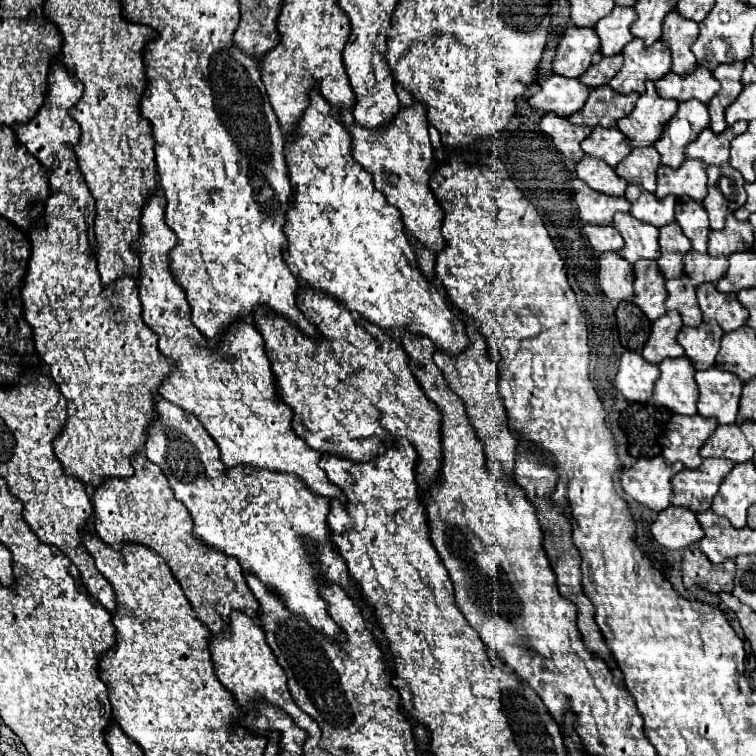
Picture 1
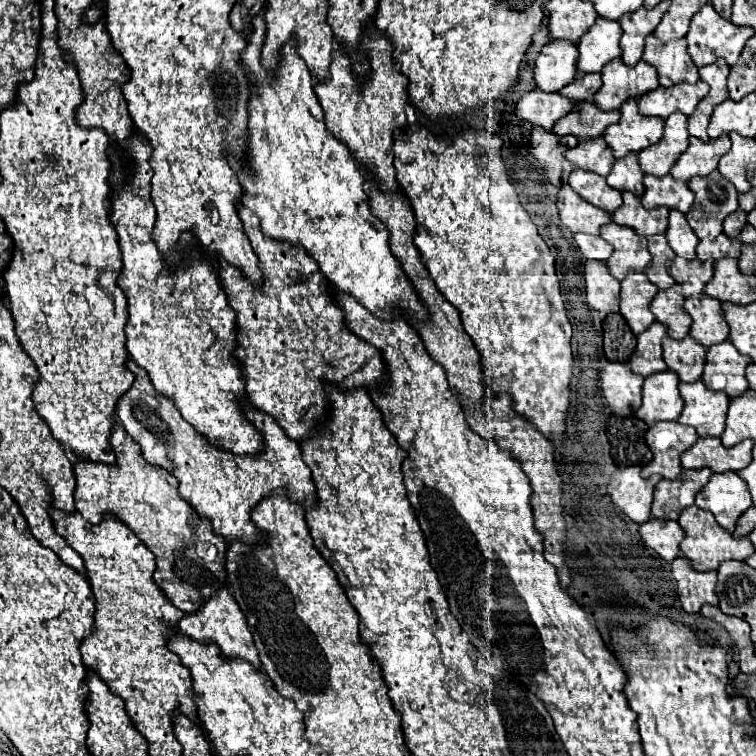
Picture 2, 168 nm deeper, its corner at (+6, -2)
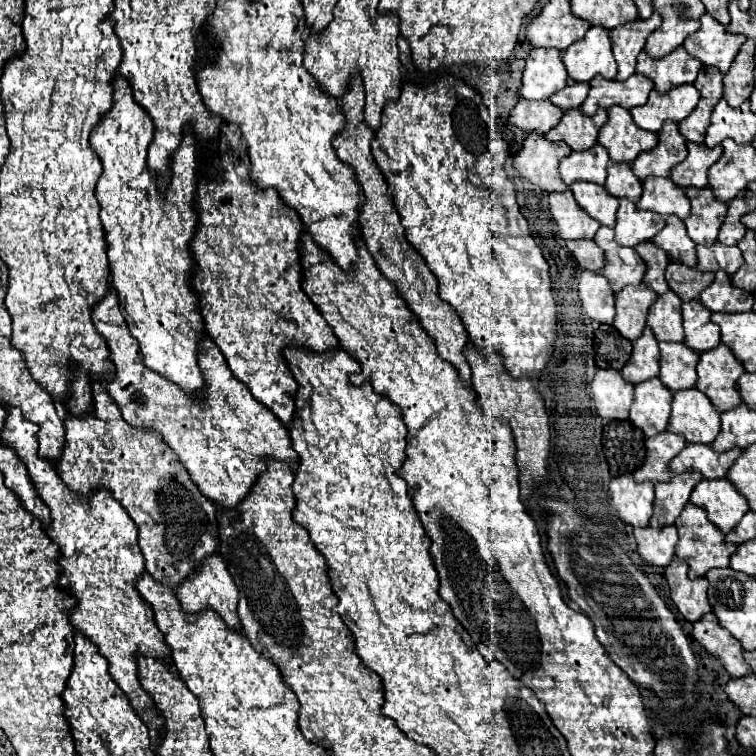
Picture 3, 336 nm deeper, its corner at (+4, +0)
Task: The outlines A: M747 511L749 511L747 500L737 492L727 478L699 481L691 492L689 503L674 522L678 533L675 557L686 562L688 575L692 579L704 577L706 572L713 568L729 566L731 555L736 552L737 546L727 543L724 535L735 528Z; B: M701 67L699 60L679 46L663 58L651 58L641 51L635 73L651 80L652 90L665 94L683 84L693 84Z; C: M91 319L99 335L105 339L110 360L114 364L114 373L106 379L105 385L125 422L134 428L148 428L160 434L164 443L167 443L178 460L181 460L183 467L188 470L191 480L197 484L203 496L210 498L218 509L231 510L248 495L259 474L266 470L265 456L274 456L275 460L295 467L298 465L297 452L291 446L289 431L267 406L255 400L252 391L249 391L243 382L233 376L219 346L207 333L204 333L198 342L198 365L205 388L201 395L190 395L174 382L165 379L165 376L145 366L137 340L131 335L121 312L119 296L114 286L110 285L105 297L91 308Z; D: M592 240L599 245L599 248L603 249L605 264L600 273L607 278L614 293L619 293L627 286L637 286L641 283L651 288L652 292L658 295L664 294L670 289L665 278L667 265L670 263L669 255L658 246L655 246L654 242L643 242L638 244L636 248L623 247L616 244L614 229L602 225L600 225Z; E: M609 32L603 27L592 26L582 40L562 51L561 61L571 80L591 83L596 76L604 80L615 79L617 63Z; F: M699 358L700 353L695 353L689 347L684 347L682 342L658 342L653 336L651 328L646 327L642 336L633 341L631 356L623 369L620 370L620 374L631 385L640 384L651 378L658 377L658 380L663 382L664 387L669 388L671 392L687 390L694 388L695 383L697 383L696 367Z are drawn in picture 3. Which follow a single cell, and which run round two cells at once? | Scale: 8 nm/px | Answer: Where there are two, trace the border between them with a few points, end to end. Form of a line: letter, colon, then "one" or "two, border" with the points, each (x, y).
A: two, border (689, 502), (693, 502), (701, 507), (706, 517), (724, 534)
B: one
C: one
D: two, border (634, 248), (634, 251), (645, 266), (642, 282)
E: one
F: two, border (658, 342), (658, 360), (658, 377)

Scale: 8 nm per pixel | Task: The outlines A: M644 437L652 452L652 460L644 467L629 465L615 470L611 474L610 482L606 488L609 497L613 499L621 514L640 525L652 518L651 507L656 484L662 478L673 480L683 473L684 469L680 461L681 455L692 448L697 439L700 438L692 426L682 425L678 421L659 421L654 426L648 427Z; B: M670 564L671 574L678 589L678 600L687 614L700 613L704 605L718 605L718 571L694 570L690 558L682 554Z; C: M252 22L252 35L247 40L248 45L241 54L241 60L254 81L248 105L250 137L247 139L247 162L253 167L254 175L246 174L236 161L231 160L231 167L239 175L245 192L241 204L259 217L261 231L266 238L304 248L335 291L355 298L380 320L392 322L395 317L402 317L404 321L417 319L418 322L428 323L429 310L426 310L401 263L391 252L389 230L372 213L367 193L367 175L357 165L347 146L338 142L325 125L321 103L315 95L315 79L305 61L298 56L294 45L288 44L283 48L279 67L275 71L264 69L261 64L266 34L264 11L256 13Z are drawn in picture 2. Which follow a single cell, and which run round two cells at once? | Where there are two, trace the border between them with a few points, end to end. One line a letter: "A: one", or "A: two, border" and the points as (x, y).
A: two, border (643, 467), (641, 471), (643, 476), (648, 477), (652, 474), (657, 474), (662, 477)
B: one
C: one

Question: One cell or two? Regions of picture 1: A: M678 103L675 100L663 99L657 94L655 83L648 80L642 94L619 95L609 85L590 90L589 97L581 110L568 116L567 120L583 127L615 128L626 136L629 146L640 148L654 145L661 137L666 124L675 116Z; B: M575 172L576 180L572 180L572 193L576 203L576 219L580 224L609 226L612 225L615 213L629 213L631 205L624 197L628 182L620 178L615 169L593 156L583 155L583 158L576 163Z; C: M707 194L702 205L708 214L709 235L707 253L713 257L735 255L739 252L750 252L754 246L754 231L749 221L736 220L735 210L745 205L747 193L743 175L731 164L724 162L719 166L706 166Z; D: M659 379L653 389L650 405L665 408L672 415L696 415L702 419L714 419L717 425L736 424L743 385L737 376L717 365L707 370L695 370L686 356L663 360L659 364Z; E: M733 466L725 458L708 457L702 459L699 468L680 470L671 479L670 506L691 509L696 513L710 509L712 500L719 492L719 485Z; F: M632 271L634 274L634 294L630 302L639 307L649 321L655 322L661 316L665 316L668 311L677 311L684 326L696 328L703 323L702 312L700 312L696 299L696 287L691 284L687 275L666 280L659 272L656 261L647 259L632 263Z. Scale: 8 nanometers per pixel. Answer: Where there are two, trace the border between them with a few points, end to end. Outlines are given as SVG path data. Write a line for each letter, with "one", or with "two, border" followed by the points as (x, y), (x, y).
A: two, border (640, 94), (630, 113), (620, 119), (616, 126)
B: two, border (576, 179), (581, 179), (596, 191), (623, 197)
C: two, border (733, 214), (729, 214), (724, 219), (724, 226), (722, 228), (710, 230)
D: two, border (696, 371), (693, 379), (696, 389), (695, 411), (697, 413)
E: one
F: two, border (666, 280), (664, 286), (666, 290), (664, 306), (668, 310)

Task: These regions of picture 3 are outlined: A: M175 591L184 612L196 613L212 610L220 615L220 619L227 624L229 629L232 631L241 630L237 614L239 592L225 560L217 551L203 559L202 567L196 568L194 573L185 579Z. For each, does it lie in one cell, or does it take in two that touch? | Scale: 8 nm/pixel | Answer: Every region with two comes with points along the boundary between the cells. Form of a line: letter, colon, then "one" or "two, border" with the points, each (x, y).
A: one

